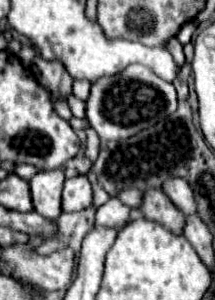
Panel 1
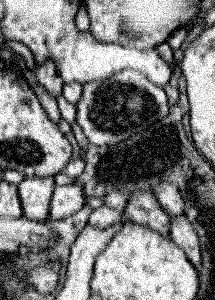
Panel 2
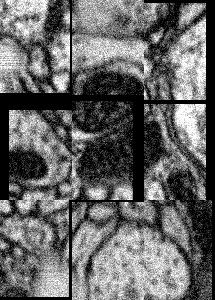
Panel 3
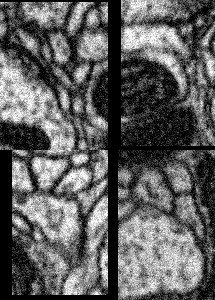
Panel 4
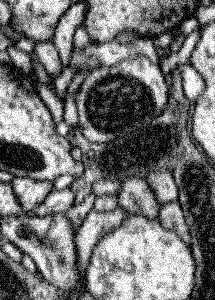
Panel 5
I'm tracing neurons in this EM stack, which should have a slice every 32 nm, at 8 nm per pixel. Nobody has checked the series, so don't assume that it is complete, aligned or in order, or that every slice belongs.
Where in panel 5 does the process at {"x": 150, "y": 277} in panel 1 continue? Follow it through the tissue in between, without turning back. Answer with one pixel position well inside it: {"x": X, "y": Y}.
{"x": 140, "y": 267}

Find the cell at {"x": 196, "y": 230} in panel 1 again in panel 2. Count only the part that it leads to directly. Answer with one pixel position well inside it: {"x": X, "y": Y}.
{"x": 181, "y": 232}

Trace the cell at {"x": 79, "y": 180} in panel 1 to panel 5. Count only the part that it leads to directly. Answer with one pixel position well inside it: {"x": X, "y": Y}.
{"x": 59, "y": 202}

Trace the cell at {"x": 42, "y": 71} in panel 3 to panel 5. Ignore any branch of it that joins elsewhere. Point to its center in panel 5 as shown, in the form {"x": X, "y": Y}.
{"x": 49, "y": 56}

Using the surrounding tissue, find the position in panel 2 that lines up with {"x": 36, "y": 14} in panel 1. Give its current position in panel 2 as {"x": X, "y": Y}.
{"x": 28, "y": 20}

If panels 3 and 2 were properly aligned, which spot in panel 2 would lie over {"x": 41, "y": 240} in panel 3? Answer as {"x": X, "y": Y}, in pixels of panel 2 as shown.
{"x": 48, "y": 243}

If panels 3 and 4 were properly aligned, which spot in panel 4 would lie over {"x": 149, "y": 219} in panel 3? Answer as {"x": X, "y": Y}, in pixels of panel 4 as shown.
{"x": 168, "y": 211}

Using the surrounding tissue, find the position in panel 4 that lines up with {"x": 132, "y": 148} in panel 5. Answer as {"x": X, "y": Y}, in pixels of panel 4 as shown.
{"x": 151, "y": 131}

